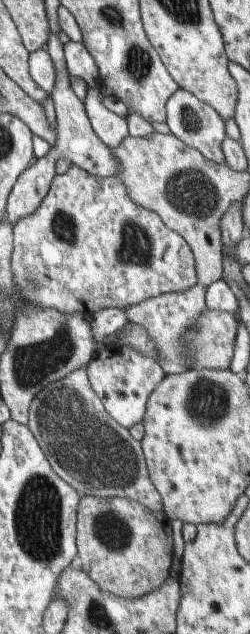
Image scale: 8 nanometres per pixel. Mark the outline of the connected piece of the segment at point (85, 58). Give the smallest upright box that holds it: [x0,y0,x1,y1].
[63,40,100,89]

